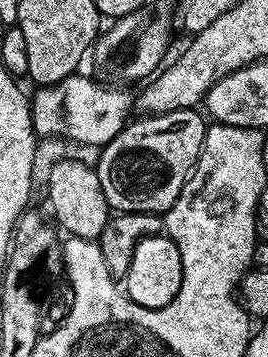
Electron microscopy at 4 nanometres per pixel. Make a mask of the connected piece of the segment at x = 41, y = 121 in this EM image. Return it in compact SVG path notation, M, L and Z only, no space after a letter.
M76 73L51 87L40 86L31 99L31 120L36 136L60 135L94 149L101 149L113 141L129 122L127 114L133 111L133 95L122 86L95 79L86 79L82 73Z

